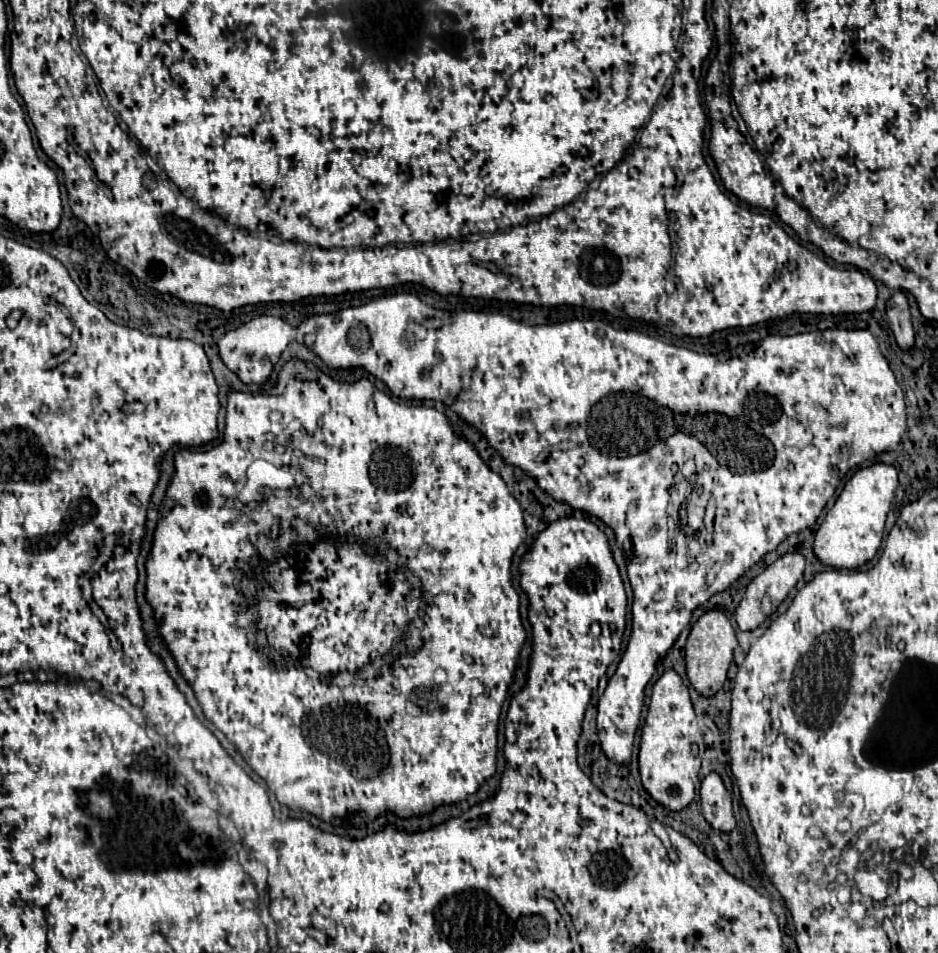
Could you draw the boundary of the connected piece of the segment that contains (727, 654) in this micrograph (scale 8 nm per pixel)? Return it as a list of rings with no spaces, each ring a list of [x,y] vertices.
[[[711,609],[695,621],[685,643],[685,663],[687,663],[687,677],[691,685],[697,689],[697,693],[701,693],[703,697],[713,697],[723,687],[727,679],[727,669],[733,661],[735,647],[737,647],[737,637],[731,621],[723,611]]]

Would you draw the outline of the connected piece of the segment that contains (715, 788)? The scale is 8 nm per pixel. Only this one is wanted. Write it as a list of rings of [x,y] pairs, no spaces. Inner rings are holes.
[[[711,771],[701,781],[701,809],[703,809],[703,817],[713,829],[731,831],[735,827],[731,795],[725,789],[723,779],[717,771]]]

